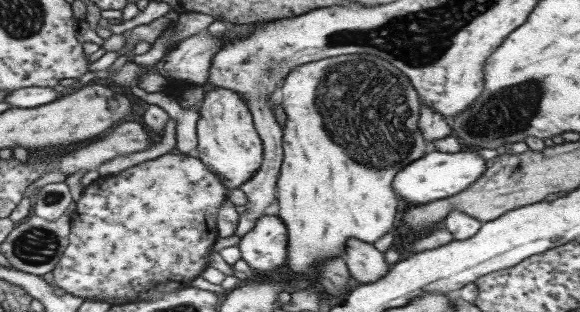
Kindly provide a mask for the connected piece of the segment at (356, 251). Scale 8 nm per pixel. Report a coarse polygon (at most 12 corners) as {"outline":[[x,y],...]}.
{"outline":[[347,239],[342,258],[357,284],[392,268],[373,244]]}

